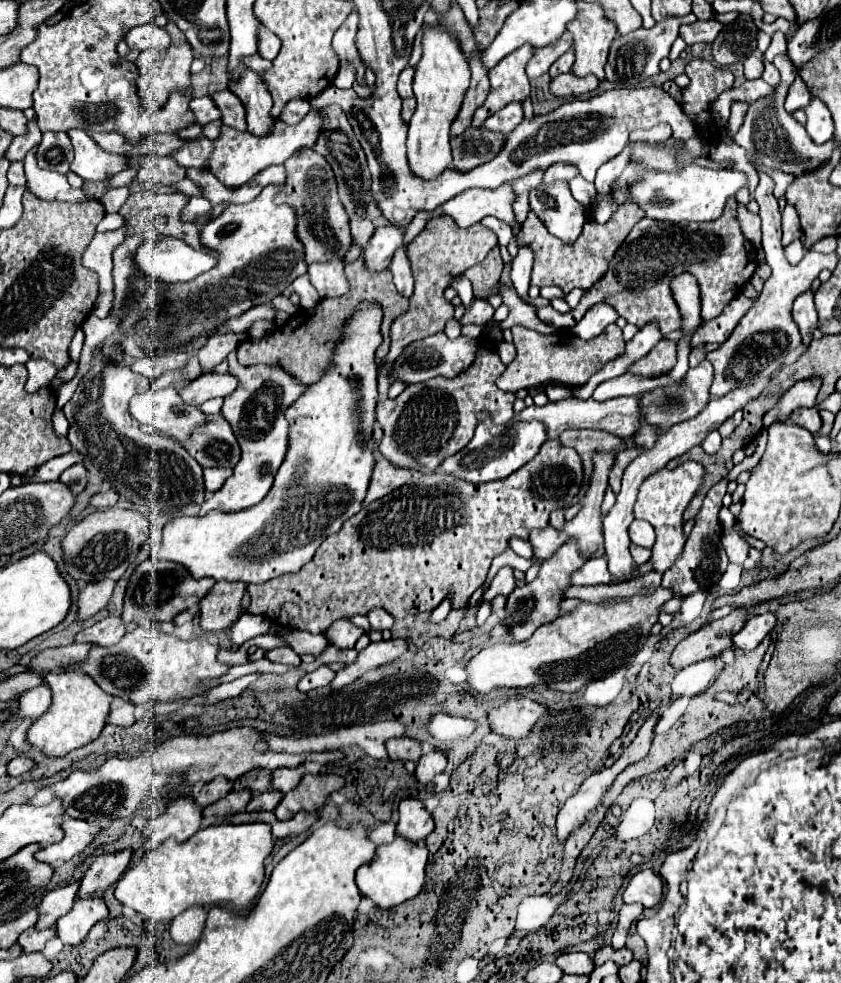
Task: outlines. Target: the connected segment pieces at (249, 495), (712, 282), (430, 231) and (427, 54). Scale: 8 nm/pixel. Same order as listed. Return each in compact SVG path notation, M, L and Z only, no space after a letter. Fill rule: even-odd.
M234 351L228 355L228 365L228 371L232 375L238 375L240 385L232 395L224 397L222 411L240 443L242 457L234 467L232 477L226 479L224 487L220 487L208 501L202 503L200 513L208 513L210 509L238 511L252 507L266 497L290 445L290 423L286 421L284 413L308 387L298 377L284 371L280 365L242 367Z
M730 198L726 209L716 221L708 223L686 223L672 225L666 221L652 221L644 217L626 237L626 241L618 247L612 257L608 271L600 281L596 281L580 299L578 307L568 313L558 313L552 307L540 307L538 317L558 329L574 327L584 313L594 303L610 303L612 307L620 307L620 315L634 323L636 327L646 325L656 319L662 327L662 333L672 333L682 329L682 319L678 311L678 303L674 301L670 283L676 275L690 273L696 277L700 285L700 301L702 301L702 321L710 321L718 317L724 305L738 295L752 277L756 269L756 249L744 237L737 217L737 201Z
M438 217L438 219L430 219L430 223L424 227L424 231L406 247L408 259L412 263L412 273L416 279L416 287L414 287L414 295L410 297L410 311L402 317L398 317L392 323L392 345L390 345L390 353L386 357L386 365L378 375L378 391L384 397L388 387L390 387L390 377L388 377L388 365L404 351L404 347L416 339L424 339L428 335L440 333L444 331L446 323L450 319L454 319L454 307L444 299L444 289L448 287L448 283L462 275L462 271L466 271L468 267L474 267L478 263L482 263L488 255L488 251L492 247L498 245L498 239L494 235L494 231L484 227L484 233L478 231L476 227L470 229L460 229L450 217Z
M428 25L422 37L422 59L416 65L414 75L414 95L416 95L416 111L408 129L408 161L412 171L422 179L434 179L444 169L450 167L450 125L462 105L462 95L470 85L470 69L468 63L450 33L438 29L436 25Z

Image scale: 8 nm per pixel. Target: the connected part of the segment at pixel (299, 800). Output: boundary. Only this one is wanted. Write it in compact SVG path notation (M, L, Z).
M306 773L296 789L284 795L284 799L274 809L274 815L284 821L300 811L314 813L318 811L326 797L344 787L344 779L340 775L312 775Z

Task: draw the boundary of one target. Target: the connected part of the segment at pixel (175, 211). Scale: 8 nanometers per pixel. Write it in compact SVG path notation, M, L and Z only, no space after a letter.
M140 191L140 193L134 193L130 195L130 199L122 205L120 209L120 215L126 217L126 225L128 225L128 235L132 233L140 233L144 235L148 229L156 229L158 233L166 235L166 237L182 237L182 241L186 241L188 245L192 245L194 249L200 249L200 251L208 251L214 255L214 251L210 251L208 247L204 247L200 243L200 229L192 223L182 223L180 221L180 211L182 207L188 203L190 195L186 193L154 193L154 191Z

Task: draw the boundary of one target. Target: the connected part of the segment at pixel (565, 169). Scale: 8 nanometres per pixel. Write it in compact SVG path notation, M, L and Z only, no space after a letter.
M554 165L544 173L544 183L554 183L554 181L570 181L576 177L578 171L574 171L570 165Z

